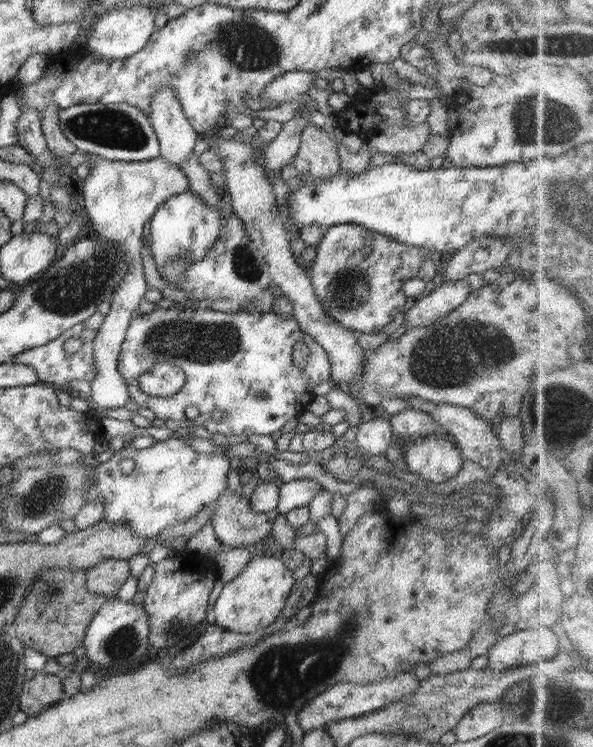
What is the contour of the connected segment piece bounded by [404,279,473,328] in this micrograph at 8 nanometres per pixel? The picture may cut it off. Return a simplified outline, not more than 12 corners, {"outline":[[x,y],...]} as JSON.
{"outline":[[467,280],[432,285],[404,312],[408,328],[428,326],[462,305]]}

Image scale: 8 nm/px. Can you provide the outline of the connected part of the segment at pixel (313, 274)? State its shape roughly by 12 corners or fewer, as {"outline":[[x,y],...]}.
{"outline":[[336,224],[308,272],[326,316],[379,334],[428,249]]}

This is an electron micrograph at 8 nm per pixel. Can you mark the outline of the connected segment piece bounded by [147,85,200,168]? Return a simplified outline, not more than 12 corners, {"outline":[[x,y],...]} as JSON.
{"outline":[[172,85],[158,87],[147,117],[160,155],[182,168],[200,134]]}

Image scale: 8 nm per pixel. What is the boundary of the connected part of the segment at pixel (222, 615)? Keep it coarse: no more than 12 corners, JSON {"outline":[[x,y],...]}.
{"outline":[[257,555],[212,605],[240,634],[272,625],[295,583],[279,556]]}

